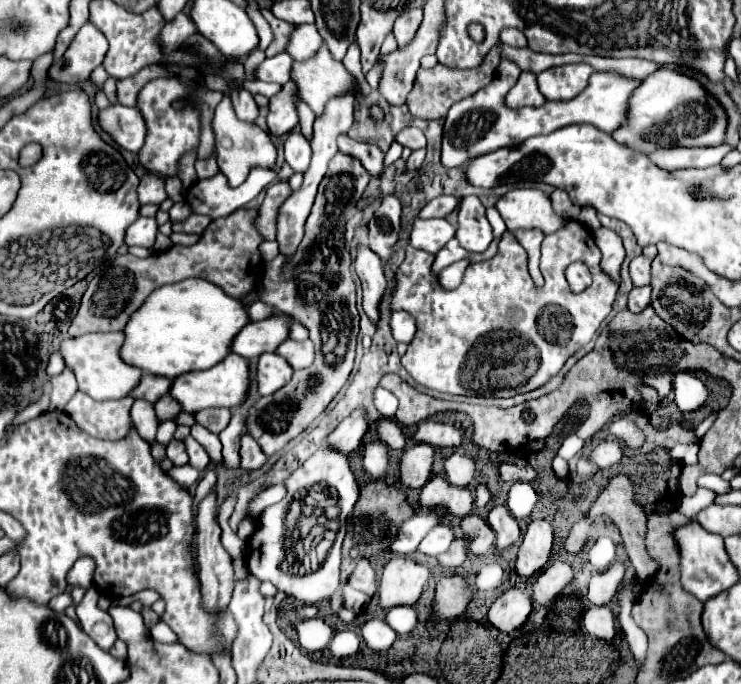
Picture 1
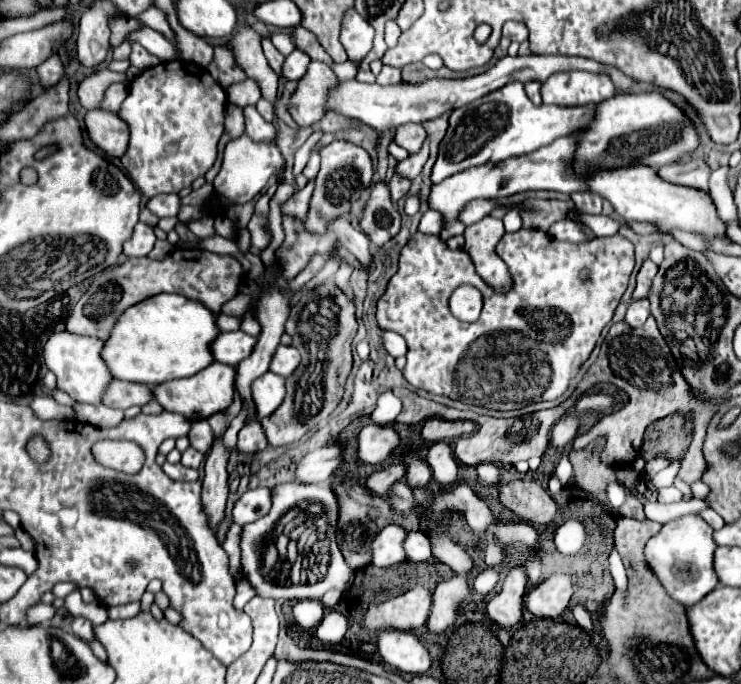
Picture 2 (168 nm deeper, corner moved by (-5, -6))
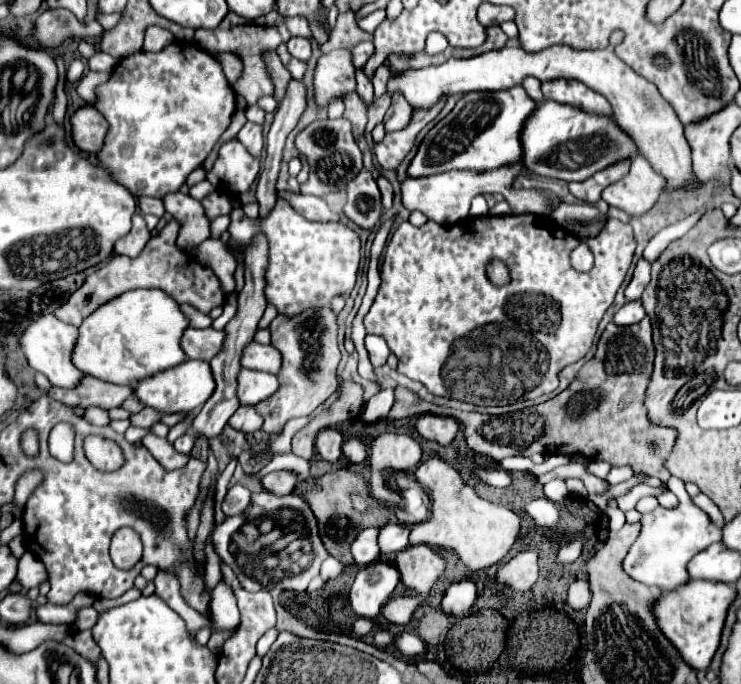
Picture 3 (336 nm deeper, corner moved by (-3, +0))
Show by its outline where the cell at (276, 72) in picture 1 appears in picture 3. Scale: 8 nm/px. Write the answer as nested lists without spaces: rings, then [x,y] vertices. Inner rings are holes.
[[[293,37],[287,41],[287,49],[293,57],[307,61],[311,57],[311,41],[305,37]]]

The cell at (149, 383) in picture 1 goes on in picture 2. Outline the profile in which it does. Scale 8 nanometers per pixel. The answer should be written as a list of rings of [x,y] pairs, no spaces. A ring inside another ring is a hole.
[[[113,381],[109,391],[105,391],[103,403],[113,409],[127,409],[131,405],[147,405],[153,399],[153,391],[149,385],[129,383],[129,381]]]

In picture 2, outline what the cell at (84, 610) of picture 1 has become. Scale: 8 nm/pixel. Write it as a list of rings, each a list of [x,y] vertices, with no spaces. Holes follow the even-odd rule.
[[[77,617],[73,619],[73,633],[85,641],[95,641],[95,631],[93,631],[93,625],[89,619],[85,617]]]

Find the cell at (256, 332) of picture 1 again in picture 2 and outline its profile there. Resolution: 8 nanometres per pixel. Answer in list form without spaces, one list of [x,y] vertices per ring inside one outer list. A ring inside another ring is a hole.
[[[243,331],[221,333],[221,339],[213,343],[213,357],[225,365],[237,365],[247,359],[257,345],[257,337],[251,337]]]

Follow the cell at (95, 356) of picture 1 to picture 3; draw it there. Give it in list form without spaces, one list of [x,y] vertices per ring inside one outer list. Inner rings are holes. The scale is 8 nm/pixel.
[[[41,315],[39,319],[31,321],[23,329],[23,333],[19,335],[19,347],[21,347],[27,363],[37,373],[43,373],[51,381],[51,385],[71,387],[83,379],[83,373],[79,373],[79,369],[75,369],[75,365],[71,365],[71,349],[75,347],[75,337],[77,337],[77,327],[59,321],[55,315]]]

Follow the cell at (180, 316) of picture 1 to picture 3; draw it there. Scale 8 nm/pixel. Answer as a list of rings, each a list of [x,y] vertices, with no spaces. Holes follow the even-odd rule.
[[[127,291],[83,319],[71,361],[81,373],[95,379],[117,385],[135,385],[143,377],[151,377],[153,373],[185,361],[185,353],[179,349],[179,337],[187,327],[189,323],[183,317],[179,305],[163,291]]]

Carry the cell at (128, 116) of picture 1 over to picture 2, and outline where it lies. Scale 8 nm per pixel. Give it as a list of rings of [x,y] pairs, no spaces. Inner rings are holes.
[[[93,109],[85,117],[91,141],[111,157],[123,157],[129,147],[129,127],[113,111]]]

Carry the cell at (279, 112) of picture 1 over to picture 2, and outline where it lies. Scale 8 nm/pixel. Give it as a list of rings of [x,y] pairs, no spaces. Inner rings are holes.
[[[311,61],[307,73],[299,79],[289,99],[287,111],[299,127],[311,127],[325,115],[325,93],[329,85],[337,85],[335,73],[321,61]]]

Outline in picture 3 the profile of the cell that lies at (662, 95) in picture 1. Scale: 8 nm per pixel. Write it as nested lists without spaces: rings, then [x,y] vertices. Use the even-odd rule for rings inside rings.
[[[555,101],[537,103],[535,111],[523,123],[519,139],[523,149],[523,169],[533,175],[553,177],[561,181],[585,181],[607,165],[635,155],[631,141],[623,137],[623,131],[619,129],[619,125],[615,125],[615,121],[583,113],[581,109],[569,105],[559,105]]]

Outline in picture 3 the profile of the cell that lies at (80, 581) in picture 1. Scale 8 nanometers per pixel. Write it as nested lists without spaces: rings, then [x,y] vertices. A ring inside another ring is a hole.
[[[25,551],[25,555],[19,559],[15,581],[23,589],[33,589],[33,587],[39,587],[39,583],[45,579],[47,579],[45,565],[37,557],[33,557],[31,551]]]

